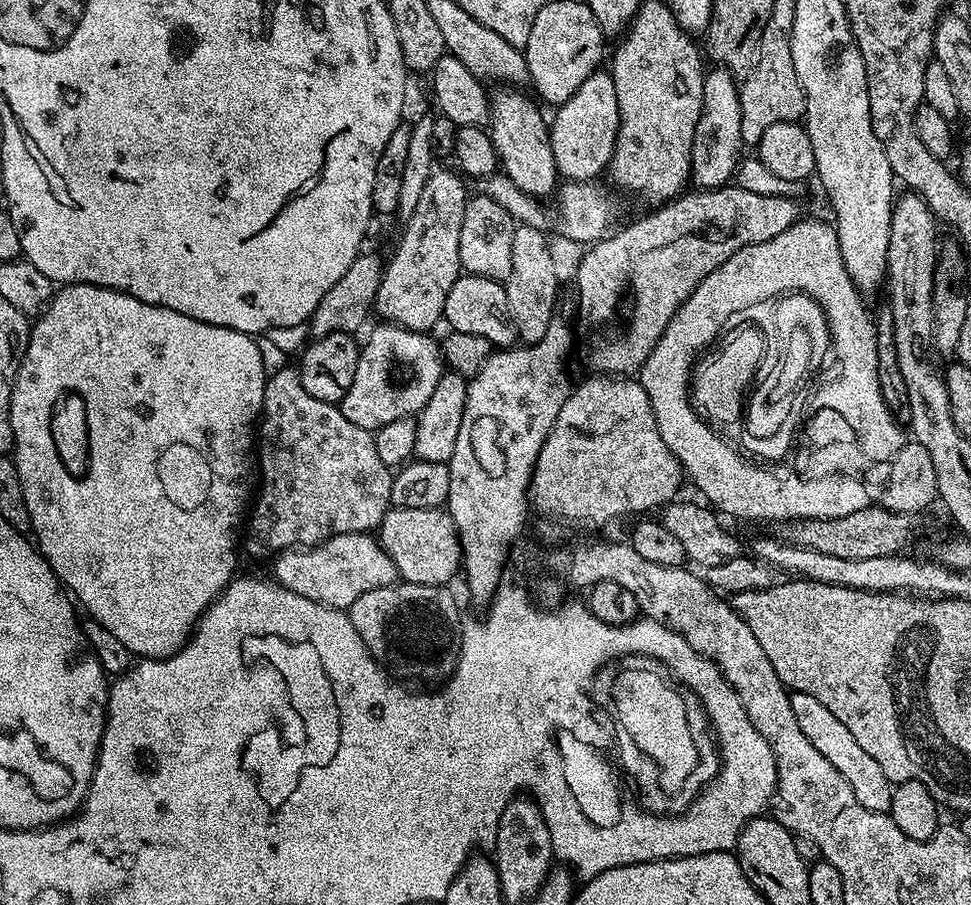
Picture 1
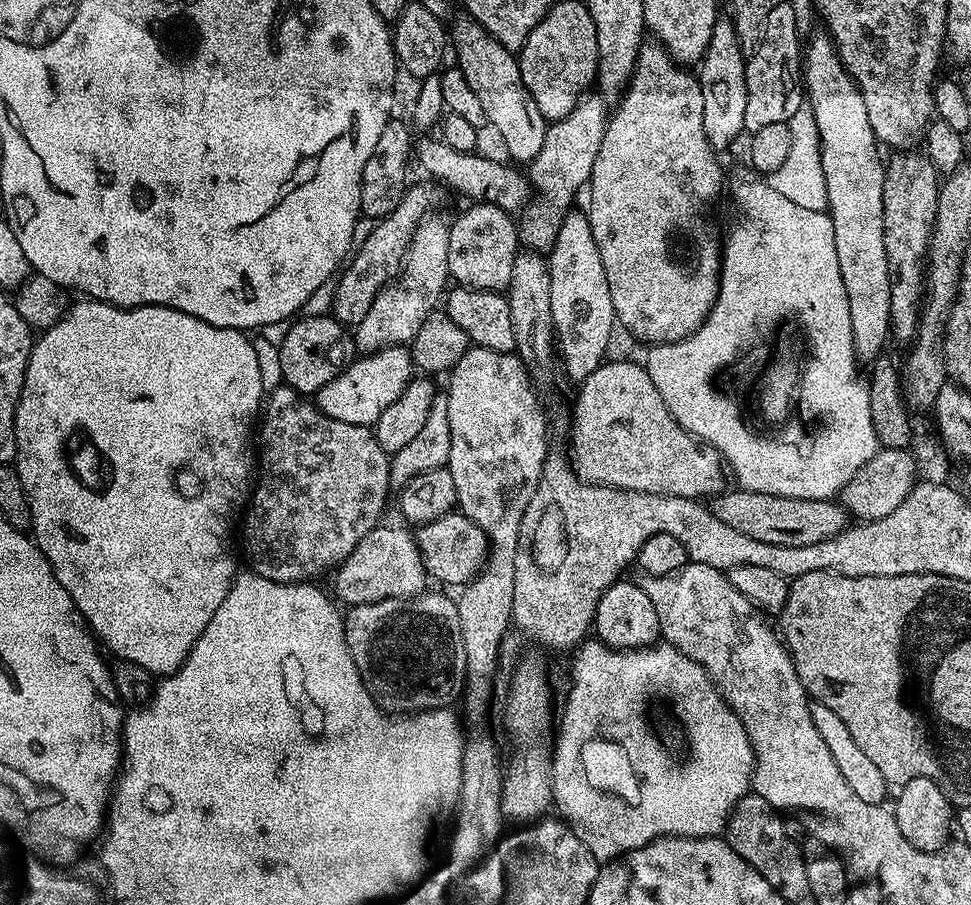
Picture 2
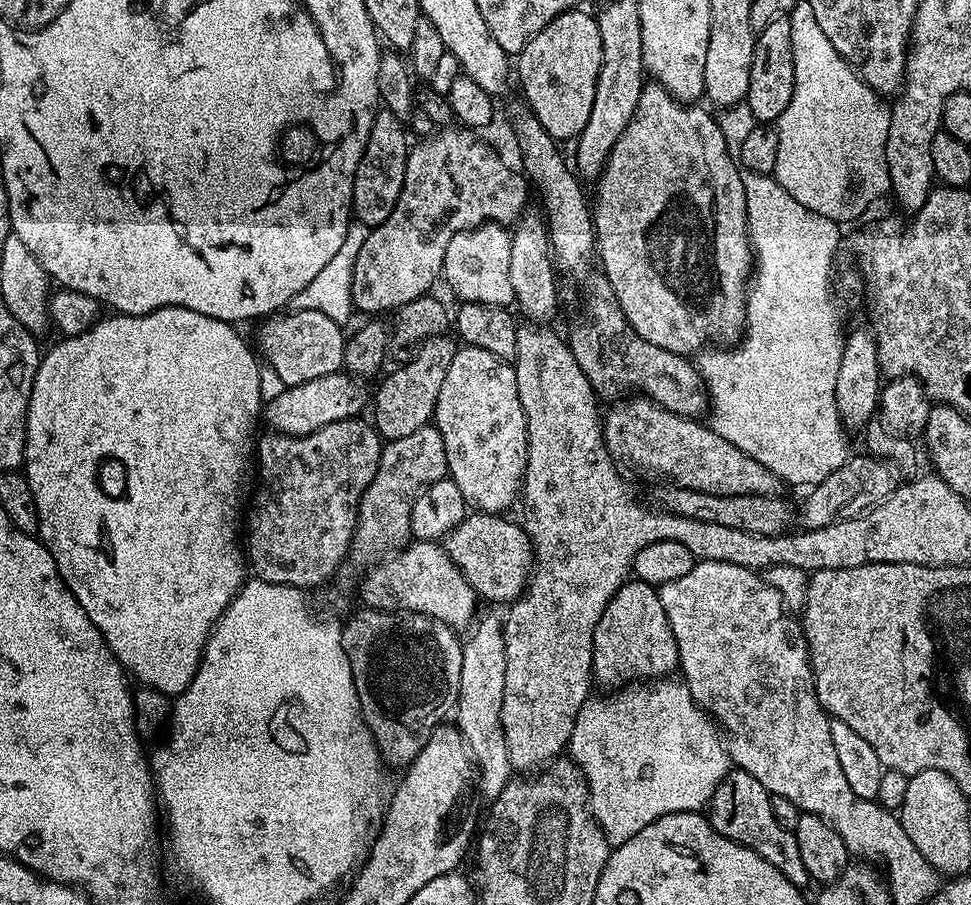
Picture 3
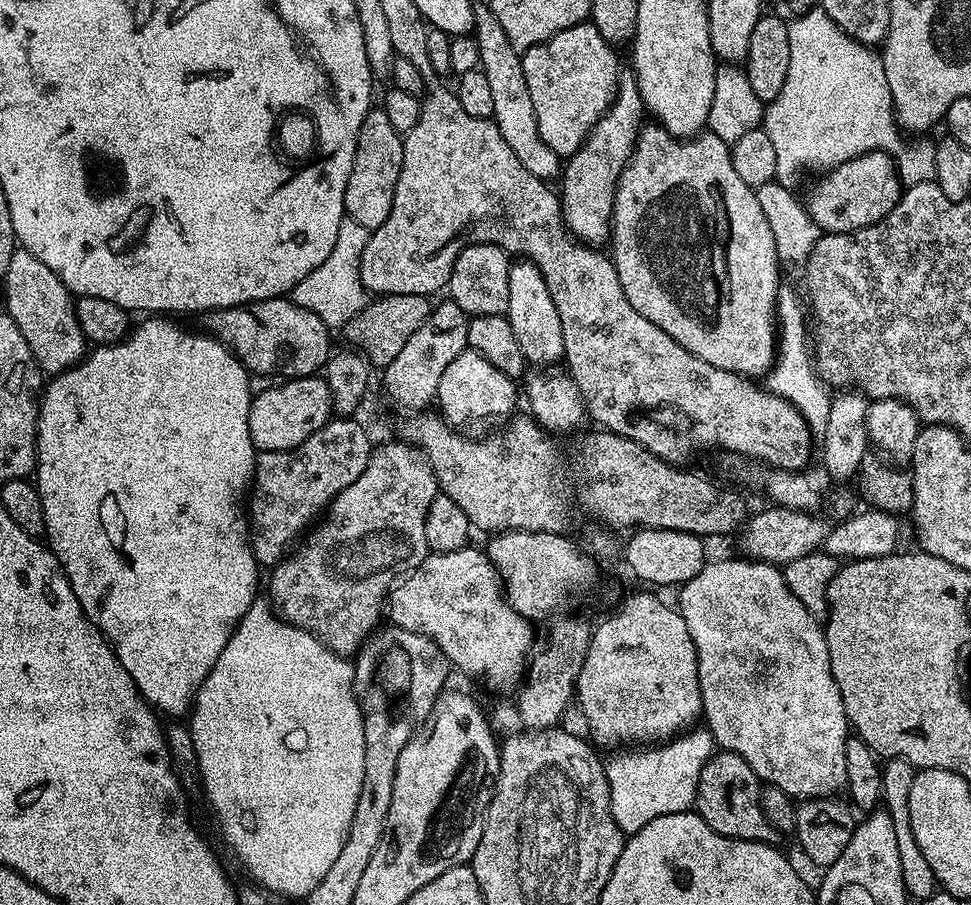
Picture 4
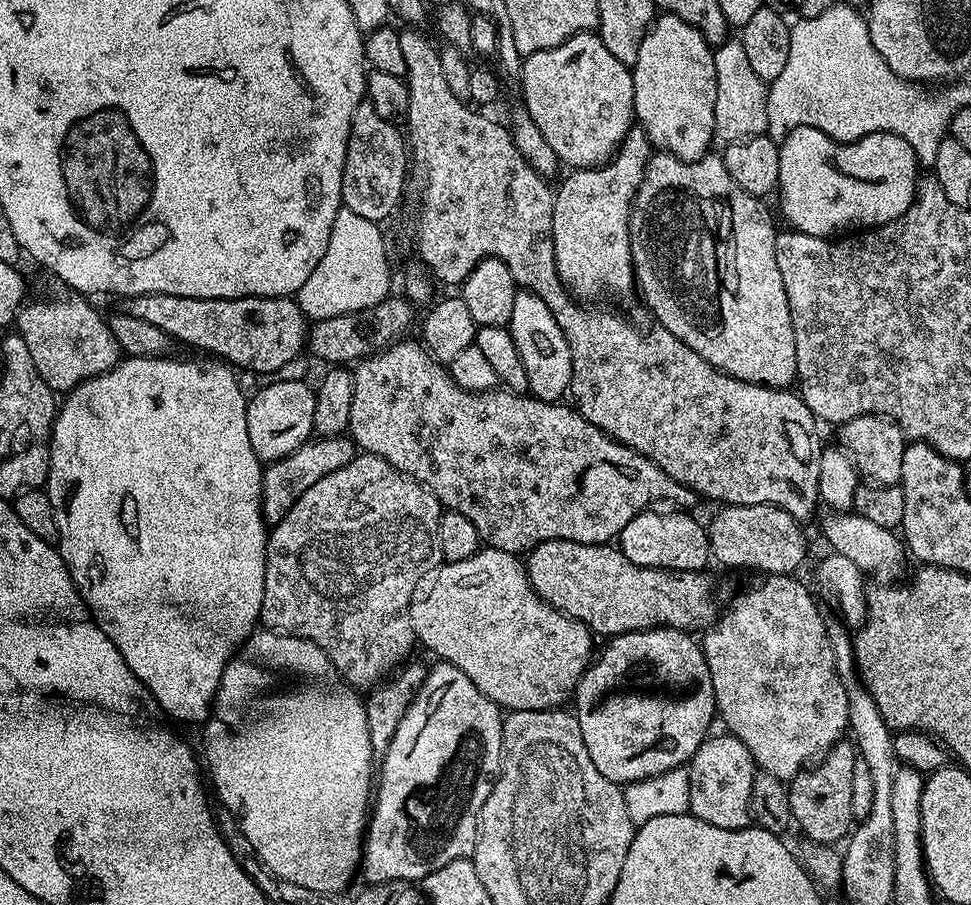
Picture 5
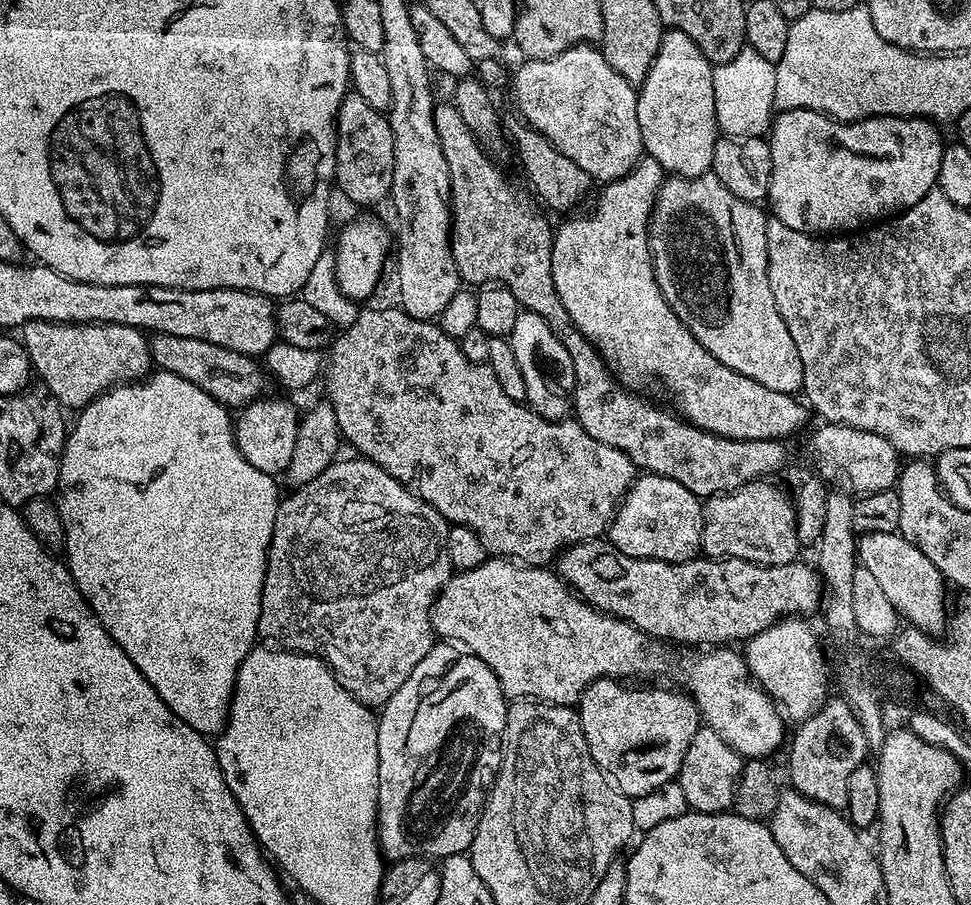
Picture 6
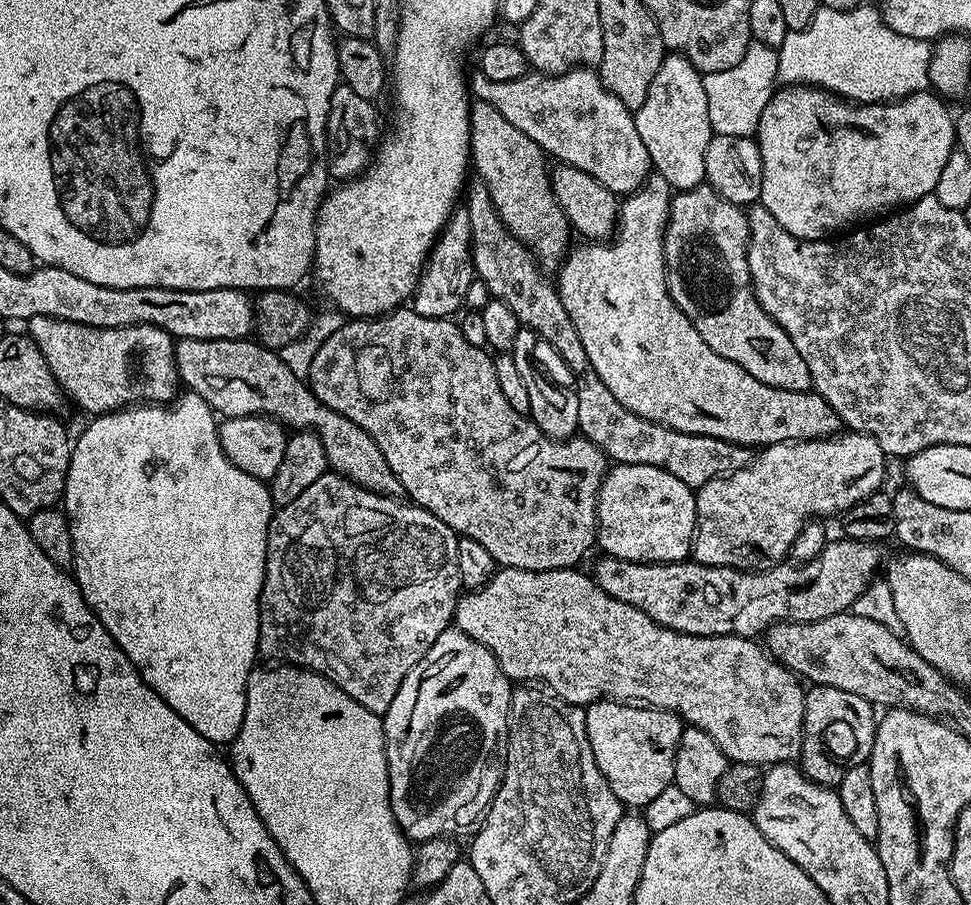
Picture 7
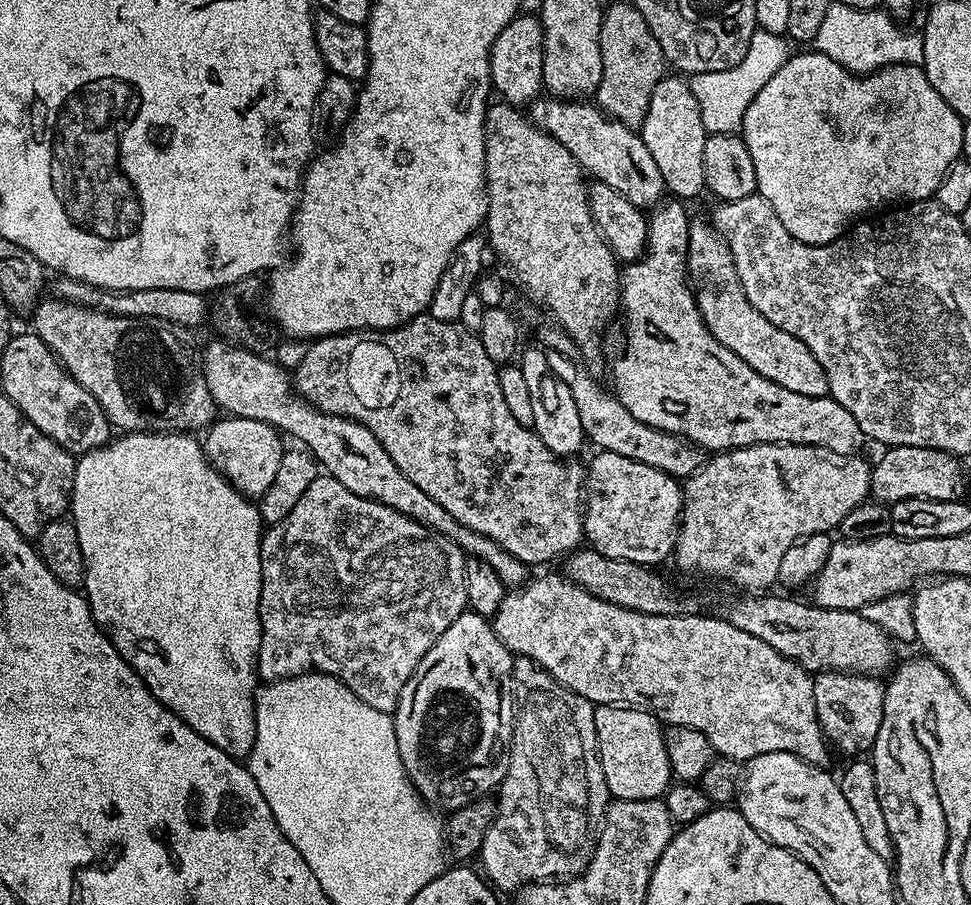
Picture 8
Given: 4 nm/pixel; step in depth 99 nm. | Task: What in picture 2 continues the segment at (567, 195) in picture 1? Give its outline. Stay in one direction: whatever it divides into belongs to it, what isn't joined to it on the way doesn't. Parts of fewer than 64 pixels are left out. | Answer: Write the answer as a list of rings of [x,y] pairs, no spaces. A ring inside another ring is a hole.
[[[432,134],[415,141],[414,160],[421,164],[429,172],[433,181],[439,182],[447,189],[453,188],[460,195],[465,196],[468,202],[481,204],[493,204],[509,214],[519,214],[524,211],[530,201],[530,185],[528,177],[520,172],[511,163],[503,164],[500,160],[491,160],[488,156],[480,156],[476,152],[459,152],[450,150],[442,138],[436,140]]]

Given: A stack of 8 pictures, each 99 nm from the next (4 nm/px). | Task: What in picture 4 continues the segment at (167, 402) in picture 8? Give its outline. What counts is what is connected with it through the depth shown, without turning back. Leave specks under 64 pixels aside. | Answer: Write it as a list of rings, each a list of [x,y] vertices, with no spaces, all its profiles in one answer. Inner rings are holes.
[[[17,247],[2,280],[3,307],[8,316],[14,318],[18,330],[22,330],[22,338],[26,338],[26,346],[30,346],[30,354],[34,354],[41,373],[59,374],[76,367],[86,355],[86,341],[83,330],[78,326],[73,293],[69,292],[58,274],[54,274],[46,262],[38,262],[38,258],[25,248]]]

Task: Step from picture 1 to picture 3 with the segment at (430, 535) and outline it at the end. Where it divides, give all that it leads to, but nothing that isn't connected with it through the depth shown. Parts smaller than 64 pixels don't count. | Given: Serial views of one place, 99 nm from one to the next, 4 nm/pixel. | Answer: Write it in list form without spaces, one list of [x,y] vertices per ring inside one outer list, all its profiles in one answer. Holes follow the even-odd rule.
[[[469,511],[462,522],[445,536],[442,547],[458,566],[458,570],[470,582],[477,597],[493,600],[496,604],[511,605],[526,591],[526,581],[534,567],[534,553],[528,533],[504,514]]]

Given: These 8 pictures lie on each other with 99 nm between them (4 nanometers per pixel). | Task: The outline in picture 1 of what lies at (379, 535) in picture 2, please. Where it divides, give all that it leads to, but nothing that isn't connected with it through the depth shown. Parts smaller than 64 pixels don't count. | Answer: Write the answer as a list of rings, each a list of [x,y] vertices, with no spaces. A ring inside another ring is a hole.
[[[366,532],[338,534],[320,544],[285,548],[271,564],[270,576],[275,583],[302,594],[302,598],[310,598],[310,602],[341,610],[347,610],[366,590],[378,590],[398,580],[390,554],[386,554],[375,535]]]

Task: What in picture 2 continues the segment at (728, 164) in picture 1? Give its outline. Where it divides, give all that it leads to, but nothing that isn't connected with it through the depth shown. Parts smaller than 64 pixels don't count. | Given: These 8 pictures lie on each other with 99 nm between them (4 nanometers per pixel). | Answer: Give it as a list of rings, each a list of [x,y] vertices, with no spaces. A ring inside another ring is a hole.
[[[717,19],[714,34],[710,34],[710,46],[704,51],[704,59],[699,61],[698,79],[702,86],[702,130],[713,150],[728,148],[732,142],[742,136],[746,118],[746,53],[740,46],[740,39],[734,30],[731,19]]]

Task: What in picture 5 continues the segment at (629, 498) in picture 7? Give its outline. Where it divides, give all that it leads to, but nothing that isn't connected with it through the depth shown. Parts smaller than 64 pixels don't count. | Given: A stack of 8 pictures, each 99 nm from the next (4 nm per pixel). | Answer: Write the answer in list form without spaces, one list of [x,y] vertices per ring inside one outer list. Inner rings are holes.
[[[645,510],[635,516],[630,522],[626,522],[626,526],[620,531],[618,537],[618,547],[622,554],[626,554],[626,558],[630,558],[630,562],[634,562],[638,566],[646,566],[647,568],[666,568],[669,572],[702,572],[705,571],[710,564],[712,555],[712,547],[708,544],[708,530],[702,523],[699,524],[694,517],[688,516],[687,511],[671,510],[672,512],[656,512],[660,510]]]

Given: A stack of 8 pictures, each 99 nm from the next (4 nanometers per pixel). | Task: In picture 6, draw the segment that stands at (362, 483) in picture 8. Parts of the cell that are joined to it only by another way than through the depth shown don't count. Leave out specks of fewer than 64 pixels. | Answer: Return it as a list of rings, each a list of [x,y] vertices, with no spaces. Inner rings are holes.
[[[161,332],[155,333],[148,340],[148,349],[152,352],[153,365],[159,371],[178,374],[178,378],[186,378],[186,382],[194,382],[198,390],[206,390],[210,398],[214,398],[229,409],[239,410],[265,395],[265,369],[251,356],[243,356],[234,350],[214,346],[198,338],[178,338],[178,334]]]

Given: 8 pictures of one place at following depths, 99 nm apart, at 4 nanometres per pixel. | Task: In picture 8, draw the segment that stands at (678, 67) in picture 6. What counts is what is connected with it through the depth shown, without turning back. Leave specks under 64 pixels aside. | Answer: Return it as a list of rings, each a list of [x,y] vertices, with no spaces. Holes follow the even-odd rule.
[[[668,74],[658,82],[658,86],[654,86],[650,110],[646,110],[646,118],[638,131],[642,142],[646,142],[646,150],[650,150],[654,163],[658,165],[665,189],[673,197],[688,202],[691,196],[705,191],[702,150],[706,150],[710,133],[704,129],[698,98],[694,98],[687,79]]]

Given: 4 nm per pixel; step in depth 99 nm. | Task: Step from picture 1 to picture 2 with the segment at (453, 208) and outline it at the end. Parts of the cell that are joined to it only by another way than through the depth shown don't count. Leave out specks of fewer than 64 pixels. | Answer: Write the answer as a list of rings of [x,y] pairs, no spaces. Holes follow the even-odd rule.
[[[432,214],[419,224],[414,230],[414,238],[410,242],[408,252],[404,256],[403,265],[398,275],[391,282],[381,288],[380,293],[370,302],[370,310],[366,310],[366,318],[362,318],[360,324],[355,325],[354,339],[356,350],[360,354],[375,354],[383,348],[394,348],[407,345],[422,330],[422,322],[426,322],[428,315],[437,311],[439,302],[445,295],[450,284],[448,274],[448,255],[450,254],[450,224],[443,220],[440,214]]]

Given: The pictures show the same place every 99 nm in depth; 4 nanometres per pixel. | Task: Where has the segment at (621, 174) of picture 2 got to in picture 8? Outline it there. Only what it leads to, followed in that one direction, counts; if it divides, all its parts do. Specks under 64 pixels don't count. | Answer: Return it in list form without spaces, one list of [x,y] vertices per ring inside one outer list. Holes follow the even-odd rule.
[[[693,219],[688,225],[688,282],[696,297],[696,309],[702,314],[710,334],[722,342],[750,370],[762,374],[762,378],[770,378],[778,386],[786,386],[786,390],[794,390],[794,394],[806,394],[810,398],[828,395],[828,379],[814,354],[794,338],[794,334],[786,334],[786,330],[778,330],[770,318],[762,318],[754,306],[750,306],[750,298],[742,290],[738,282],[738,269],[734,266],[734,254],[730,254],[730,246],[718,234],[718,230],[707,219]]]

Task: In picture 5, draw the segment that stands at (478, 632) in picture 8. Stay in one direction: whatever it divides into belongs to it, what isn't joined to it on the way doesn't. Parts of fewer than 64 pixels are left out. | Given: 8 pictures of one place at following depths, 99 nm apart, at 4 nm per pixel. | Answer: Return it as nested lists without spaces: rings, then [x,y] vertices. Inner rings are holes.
[[[436,662],[433,668],[427,669],[424,683],[416,689],[406,714],[402,714],[402,722],[398,722],[398,730],[394,730],[394,738],[390,738],[390,746],[386,754],[379,761],[378,776],[380,772],[380,785],[374,788],[374,803],[370,808],[370,817],[366,824],[366,835],[362,849],[362,876],[368,884],[385,884],[386,882],[420,882],[434,870],[442,870],[446,862],[466,860],[476,848],[476,835],[478,834],[478,822],[480,811],[490,794],[497,776],[500,775],[500,761],[504,750],[504,722],[502,709],[498,707],[458,666],[447,662]]]

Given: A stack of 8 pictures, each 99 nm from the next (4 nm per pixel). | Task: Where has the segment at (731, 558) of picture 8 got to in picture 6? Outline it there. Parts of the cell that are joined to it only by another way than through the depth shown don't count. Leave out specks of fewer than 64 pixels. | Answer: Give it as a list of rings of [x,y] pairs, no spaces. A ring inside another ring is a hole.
[[[827,422],[819,425],[821,428],[812,436],[812,460],[815,471],[821,480],[831,482],[839,486],[843,491],[849,494],[863,494],[866,492],[881,492],[887,488],[893,487],[898,480],[898,453],[886,438],[882,438],[873,432],[851,428],[845,424],[830,424]],[[757,478],[751,484],[743,484],[733,492],[722,492],[719,496],[707,497],[704,504],[704,542],[702,552],[708,558],[742,558],[746,562],[755,564],[791,564],[797,559],[796,551],[802,548],[800,539],[796,536],[796,509],[787,491],[779,492],[772,484],[767,484],[767,479]]]

